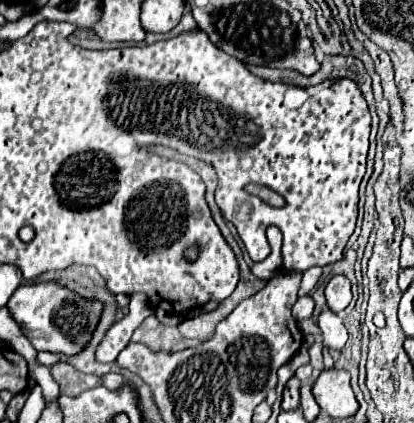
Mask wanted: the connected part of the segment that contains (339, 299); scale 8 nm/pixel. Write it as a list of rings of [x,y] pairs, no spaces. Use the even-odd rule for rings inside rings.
[[[333,275],[325,287],[325,297],[327,297],[327,305],[331,311],[335,313],[343,311],[351,301],[349,279],[345,275]]]

